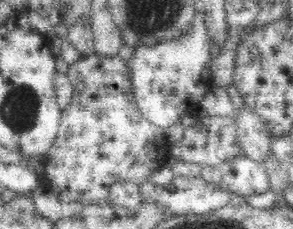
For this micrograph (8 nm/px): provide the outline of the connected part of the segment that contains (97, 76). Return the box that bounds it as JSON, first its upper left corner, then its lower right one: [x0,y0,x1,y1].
[41,56,170,202]

